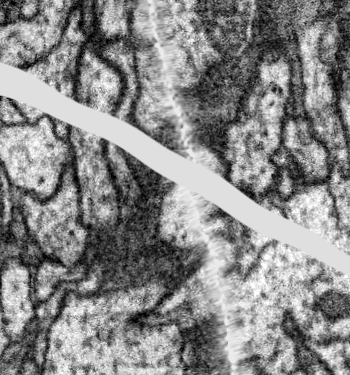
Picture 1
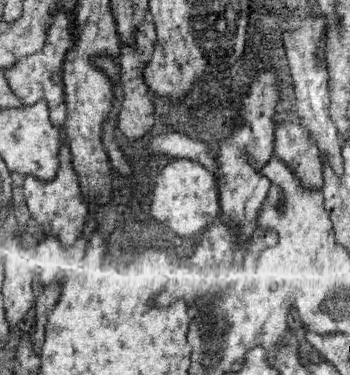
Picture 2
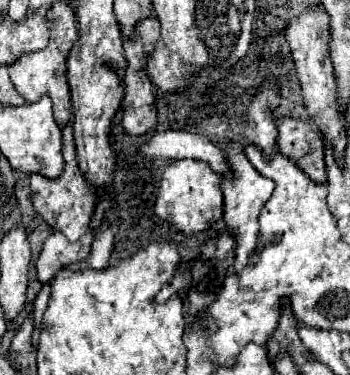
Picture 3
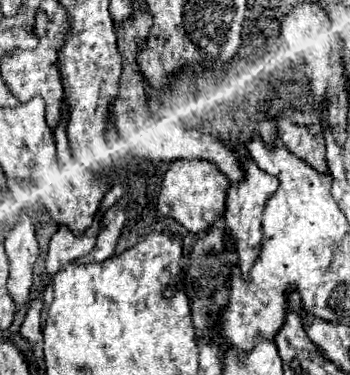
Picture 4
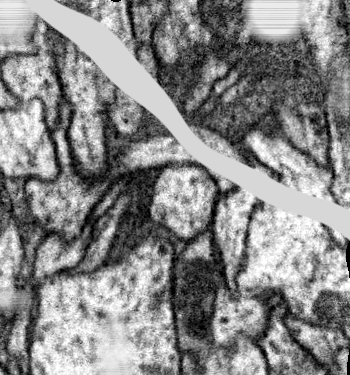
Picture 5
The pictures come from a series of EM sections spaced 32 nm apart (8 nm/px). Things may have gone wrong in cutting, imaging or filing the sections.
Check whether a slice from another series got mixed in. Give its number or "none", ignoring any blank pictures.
none

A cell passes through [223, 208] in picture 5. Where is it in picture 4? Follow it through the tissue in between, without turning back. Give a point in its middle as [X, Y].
[246, 200]

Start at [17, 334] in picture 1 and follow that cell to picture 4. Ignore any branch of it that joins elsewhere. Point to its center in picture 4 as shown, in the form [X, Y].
[23, 247]

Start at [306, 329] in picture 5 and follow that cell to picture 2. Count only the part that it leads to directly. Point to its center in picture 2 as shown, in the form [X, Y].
[338, 350]

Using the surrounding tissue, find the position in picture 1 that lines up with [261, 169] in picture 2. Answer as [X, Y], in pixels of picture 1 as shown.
[268, 155]

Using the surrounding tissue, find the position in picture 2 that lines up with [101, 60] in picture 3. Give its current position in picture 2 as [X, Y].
[96, 59]

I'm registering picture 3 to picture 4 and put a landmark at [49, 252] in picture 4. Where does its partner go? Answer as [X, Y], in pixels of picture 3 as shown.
[42, 254]

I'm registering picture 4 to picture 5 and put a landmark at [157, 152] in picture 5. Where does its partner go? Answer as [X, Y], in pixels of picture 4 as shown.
[167, 144]

